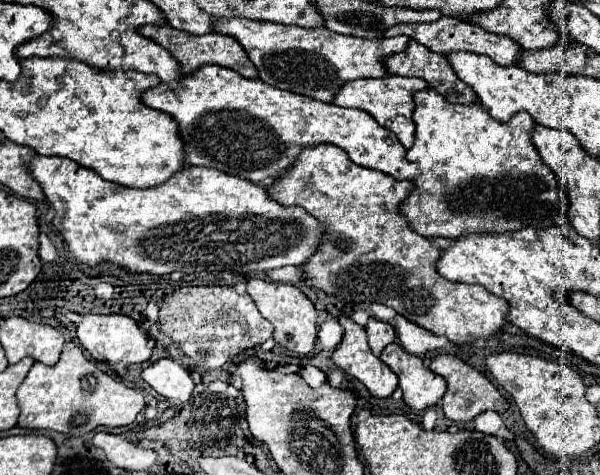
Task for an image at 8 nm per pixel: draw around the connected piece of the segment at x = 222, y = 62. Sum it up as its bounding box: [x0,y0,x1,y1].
[139,24,257,78]

